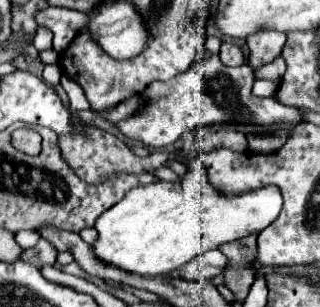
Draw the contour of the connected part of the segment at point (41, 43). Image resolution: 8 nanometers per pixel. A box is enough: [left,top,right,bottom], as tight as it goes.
[33,27,53,51]

